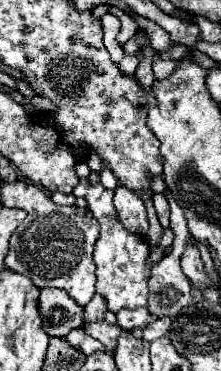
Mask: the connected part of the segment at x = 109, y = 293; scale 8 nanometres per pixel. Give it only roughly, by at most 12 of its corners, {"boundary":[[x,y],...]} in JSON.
{"boundary":[[113,191],[73,195],[101,225],[93,261],[109,311],[145,307],[149,245],[121,225]]}

